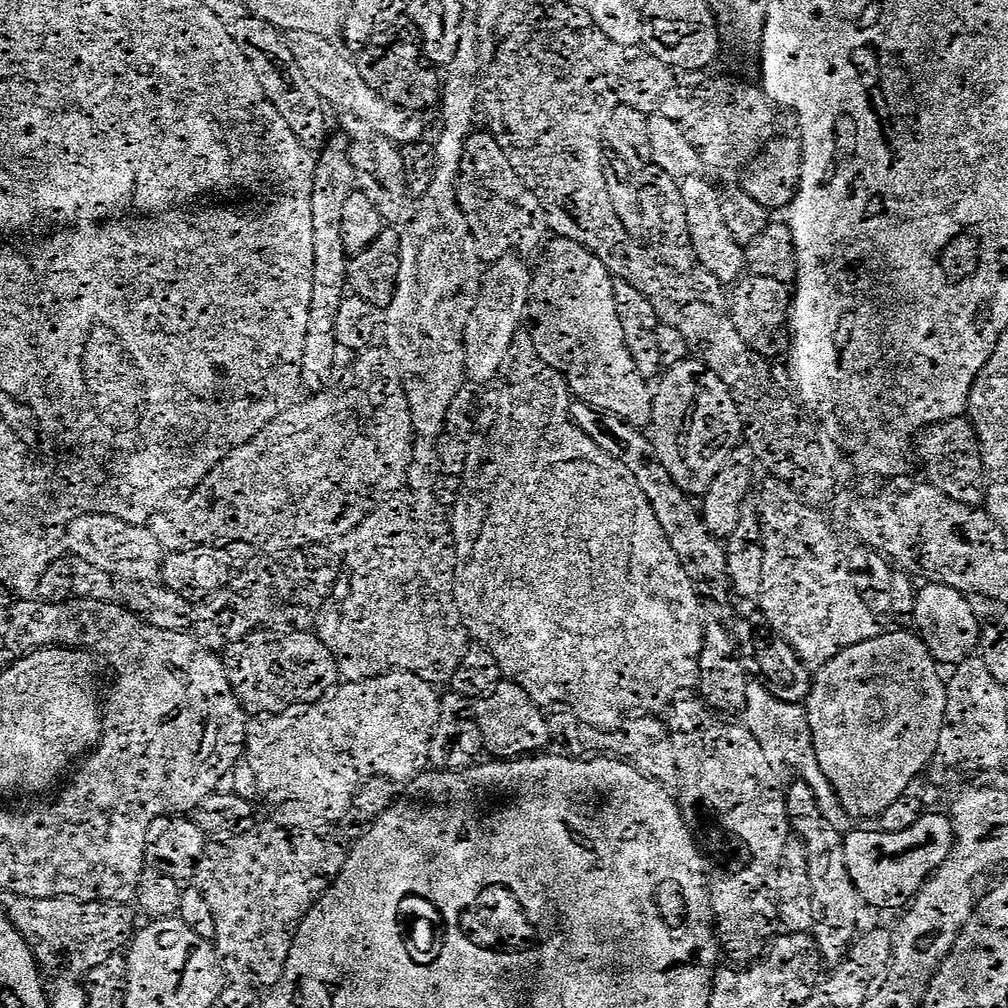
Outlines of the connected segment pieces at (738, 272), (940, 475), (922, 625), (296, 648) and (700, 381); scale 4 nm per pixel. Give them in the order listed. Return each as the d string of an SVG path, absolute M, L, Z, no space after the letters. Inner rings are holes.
M704 174L681 179L680 186L684 202L686 202L690 238L692 239L694 250L697 251L699 265L706 270L710 270L725 285L735 285L736 281L741 279L746 272L744 263L746 248L739 244L738 239L730 234L730 229L726 226L725 216L722 214L721 189L717 186L715 188L704 177Z
M957 418L933 424L923 433L924 445L919 445L918 456L924 459L927 479L934 487L945 491L957 502L971 508L985 503L988 481L984 471L984 455L980 453L980 436L971 419Z
M925 583L916 594L915 631L918 633L928 653L942 654L942 666L955 666L963 660L973 659L980 647L982 620L972 609L973 601L964 593L945 584Z
M261 630L252 632L246 638L234 642L230 647L224 649L222 663L238 702L248 714L287 712L297 706L314 704L337 687L338 681L341 679L334 654L330 654L330 650L320 640L319 635L308 630ZM282 676L284 676L284 680L288 676L288 680L286 680L288 692L280 692Z
M689 358L681 364L674 365L673 368L667 369L659 377L652 398L650 439L656 446L656 453L662 466L666 466L666 470L672 475L674 482L682 491L689 494L695 494L695 492L704 494L708 491L711 482L722 470L730 454L745 439L743 438L744 428L746 432L746 421L740 415L740 408L734 402L730 390L724 385L722 378L718 378L718 374L714 374L714 370L706 367L703 360Z

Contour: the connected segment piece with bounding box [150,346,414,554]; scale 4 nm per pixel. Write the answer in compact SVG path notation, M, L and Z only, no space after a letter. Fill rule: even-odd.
M373 346L353 360L344 377L342 372L323 392L309 395L309 400L301 399L290 410L278 414L270 426L218 462L173 512L152 517L152 533L165 553L246 542L260 554L287 554L327 540L339 541L347 538L388 494L405 487L414 433L398 358L390 354L387 346Z

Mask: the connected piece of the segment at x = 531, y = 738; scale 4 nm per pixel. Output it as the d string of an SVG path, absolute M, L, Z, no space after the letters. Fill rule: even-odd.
M501 682L475 705L476 721L482 730L484 751L497 760L514 760L545 751L552 744L552 735L545 709L522 690L522 686Z

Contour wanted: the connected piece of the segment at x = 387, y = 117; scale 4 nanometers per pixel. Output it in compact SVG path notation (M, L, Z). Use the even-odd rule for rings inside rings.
M294 30L284 37L286 46L290 46L290 54L294 54L294 62L298 62L298 70L302 70L306 82L314 86L314 94L324 100L329 109L337 108L337 113L354 114L354 118L362 118L362 122L370 122L374 130L386 134L390 142L398 145L418 142L425 139L424 116L418 112L402 110L379 96L374 89L366 86L360 73L359 63L348 56L343 56L332 45L333 41L327 36L310 34L306 30Z

